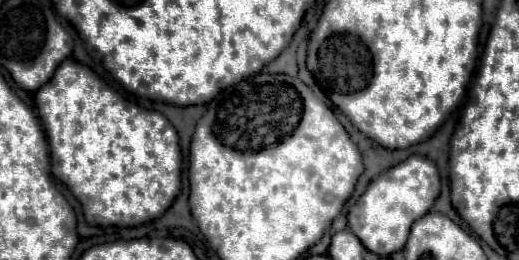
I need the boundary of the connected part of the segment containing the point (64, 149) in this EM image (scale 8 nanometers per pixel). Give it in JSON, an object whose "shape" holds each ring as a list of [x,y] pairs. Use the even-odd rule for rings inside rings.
{"shape":[[[73,58],[61,62],[55,76],[37,90],[35,104],[51,148],[51,172],[81,202],[87,224],[141,226],[159,218],[171,206],[181,188],[181,148],[177,130],[163,114],[129,104],[91,68]]]}

